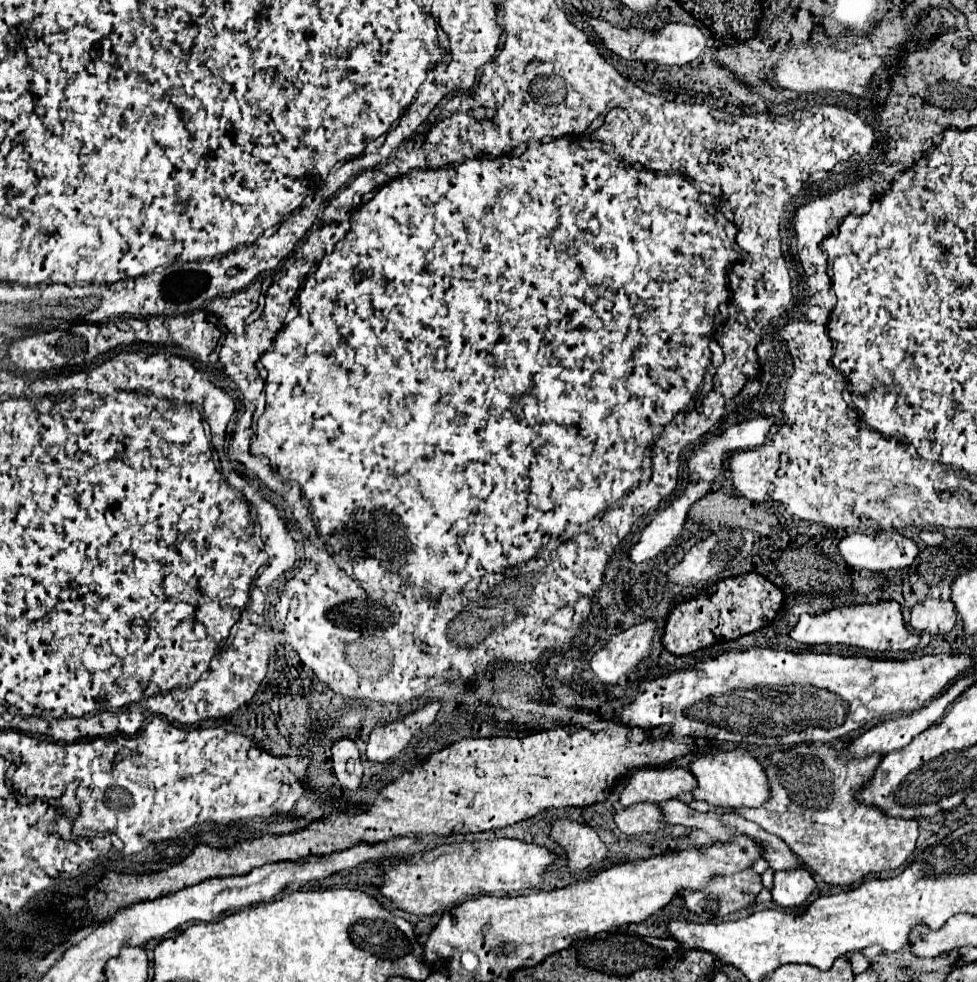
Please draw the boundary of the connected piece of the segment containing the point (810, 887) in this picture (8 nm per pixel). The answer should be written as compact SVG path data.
M806 868L774 874L772 898L778 906L798 908L810 898L814 890L816 890L816 882Z

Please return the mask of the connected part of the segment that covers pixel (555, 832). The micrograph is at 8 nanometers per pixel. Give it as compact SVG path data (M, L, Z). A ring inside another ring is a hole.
M560 820L552 826L552 836L566 850L568 870L586 868L600 862L606 856L606 846L598 838L596 830L570 820Z

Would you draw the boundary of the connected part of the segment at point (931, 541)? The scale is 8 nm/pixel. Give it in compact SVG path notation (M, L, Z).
M924 528L920 533L920 538L928 546L943 546L944 534L940 534L938 529Z

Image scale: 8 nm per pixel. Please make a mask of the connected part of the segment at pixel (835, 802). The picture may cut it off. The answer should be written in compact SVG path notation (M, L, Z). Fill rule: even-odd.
M800 744L800 746L790 746L786 750L776 750L772 756L768 756L768 766L766 766L774 798L770 798L766 806L754 810L738 810L738 814L756 822L766 832L780 836L810 870L822 876L824 882L850 886L860 882L868 874L900 868L916 848L918 822L888 818L876 808L858 804L858 800L854 798L854 790L872 778L880 758L862 758L862 762L844 764L838 762L834 754L836 750L828 744Z

